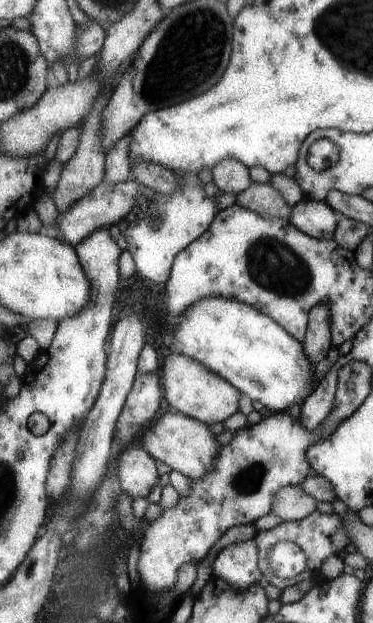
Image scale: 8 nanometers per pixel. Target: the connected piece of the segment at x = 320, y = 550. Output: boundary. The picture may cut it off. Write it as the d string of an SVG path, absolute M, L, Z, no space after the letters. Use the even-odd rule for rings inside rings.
M316 511L308 518L300 519L299 521L284 521L282 524L269 531L259 531L256 540L259 544L259 555L261 558L260 566L263 568L263 573L272 584L283 590L314 577L318 572L322 572L324 563L332 558L332 556L345 554L353 548L353 538L351 537L351 534L347 532L347 520L345 519L345 516L335 512L328 514ZM284 540L298 543L304 548L310 559L308 568L296 577L278 577L274 574L274 570L270 568L270 560L268 560L270 550L272 550L278 542L284 542Z

